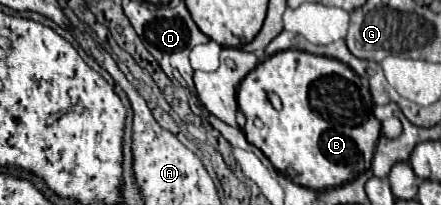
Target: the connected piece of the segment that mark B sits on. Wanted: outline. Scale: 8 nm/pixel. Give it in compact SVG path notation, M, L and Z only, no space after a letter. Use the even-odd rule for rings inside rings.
M297 49L275 53L241 81L237 103L247 119L243 127L247 141L261 149L281 175L301 187L335 189L371 167L381 121L373 115L367 81L337 59ZM269 95L281 99L281 111L271 107Z

